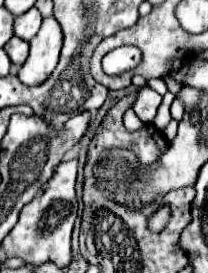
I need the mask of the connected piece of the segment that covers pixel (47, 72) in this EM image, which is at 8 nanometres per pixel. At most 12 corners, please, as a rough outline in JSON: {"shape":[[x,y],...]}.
{"shape":[[45,18],[19,70],[27,86],[45,82],[57,66],[61,26]]}

